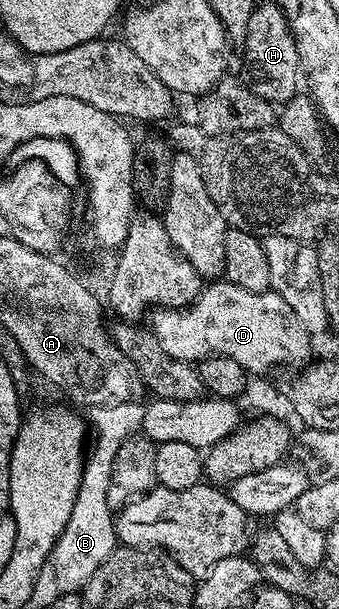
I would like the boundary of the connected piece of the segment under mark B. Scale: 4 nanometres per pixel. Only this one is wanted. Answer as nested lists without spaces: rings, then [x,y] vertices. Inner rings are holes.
[[[139,400],[120,404],[96,405],[88,413],[88,423],[92,432],[89,451],[83,462],[80,491],[68,523],[50,553],[48,562],[54,575],[55,585],[62,591],[81,592],[88,579],[95,574],[100,563],[107,559],[118,547],[114,531],[114,513],[108,507],[108,487],[111,486],[112,464],[124,439],[133,436],[142,428],[146,405]]]

